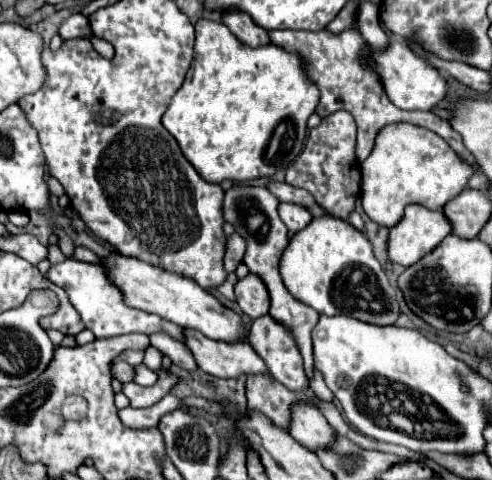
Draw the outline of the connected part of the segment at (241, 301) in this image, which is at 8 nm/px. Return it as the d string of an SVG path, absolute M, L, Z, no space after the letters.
M248 274L246 278L238 280L234 292L236 292L238 306L252 320L268 314L270 296L266 296L266 286L262 286L262 280L258 280L258 276Z

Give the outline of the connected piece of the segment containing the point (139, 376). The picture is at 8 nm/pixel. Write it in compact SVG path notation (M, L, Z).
M140 364L140 366L134 366L134 382L136 384L140 384L140 386L152 386L158 378L156 378L156 374L154 372L150 372L144 364Z

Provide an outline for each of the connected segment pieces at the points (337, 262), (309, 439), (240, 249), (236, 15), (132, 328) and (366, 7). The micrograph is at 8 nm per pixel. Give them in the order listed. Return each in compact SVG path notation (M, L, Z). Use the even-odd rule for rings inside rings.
M324 216L322 220L312 220L302 232L298 232L298 236L290 238L290 244L288 244L288 248L286 248L286 252L282 254L282 260L280 260L280 274L282 274L282 280L288 288L288 292L296 300L300 300L302 304L312 306L318 314L334 316L334 314L346 312L346 314L350 314L350 316L354 316L362 322L372 322L376 326L390 326L390 324L396 324L396 320L398 320L400 306L396 304L394 288L390 286L388 276L382 270L380 262L372 254L372 244L368 242L368 238L360 230L356 230L352 224L348 224L344 220L338 220L338 218L332 218L332 216ZM348 266L368 268L376 276L380 286L392 298L392 304L390 304L388 312L374 314L374 312L364 312L364 310L358 310L358 308L344 310L344 308L338 308L334 304L334 300L332 300L334 282L344 272L344 268L348 268Z
M294 404L290 408L290 416L290 434L308 450L328 446L336 436L332 426L326 422L324 414L310 404Z
M232 234L228 238L228 244L226 244L226 256L224 256L224 268L228 272L234 272L236 266L242 262L244 258L244 252L246 252L246 242L240 234Z
M226 12L224 16L224 24L230 28L230 32L234 36L238 36L238 40L250 48L258 48L258 46L266 46L270 44L268 32L264 28L258 28L250 16L244 16L242 12Z
M68 258L60 264L50 266L46 278L52 284L58 284L58 286L64 288L64 292L70 298L70 304L78 310L84 326L90 328L96 338L110 338L112 334L130 334L130 332L154 334L154 332L166 330L172 338L184 342L180 326L166 322L160 316L146 314L142 310L136 310L136 308L130 308L130 306L122 304L122 296L118 296L118 288L114 288L106 280L106 276L102 276L102 268L98 268L98 264L86 264L86 262L78 262L78 260Z
M360 2L358 6L358 16L356 16L356 28L362 34L362 38L374 46L374 48L384 48L390 38L384 34L380 28L380 16L378 16L378 4L372 2Z

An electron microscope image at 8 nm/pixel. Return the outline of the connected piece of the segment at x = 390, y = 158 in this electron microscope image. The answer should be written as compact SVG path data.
M390 124L386 128L382 128L382 132L376 136L372 154L360 164L360 170L362 170L362 196L360 198L362 198L364 212L374 222L378 222L380 226L388 226L388 228L396 226L404 218L404 208L408 204L418 202L430 210L442 210L448 200L452 200L466 188L468 178L474 174L472 166L464 158L460 158L446 144L446 140L442 140L438 134L434 134L426 128L420 128L420 126L414 126L414 124Z

